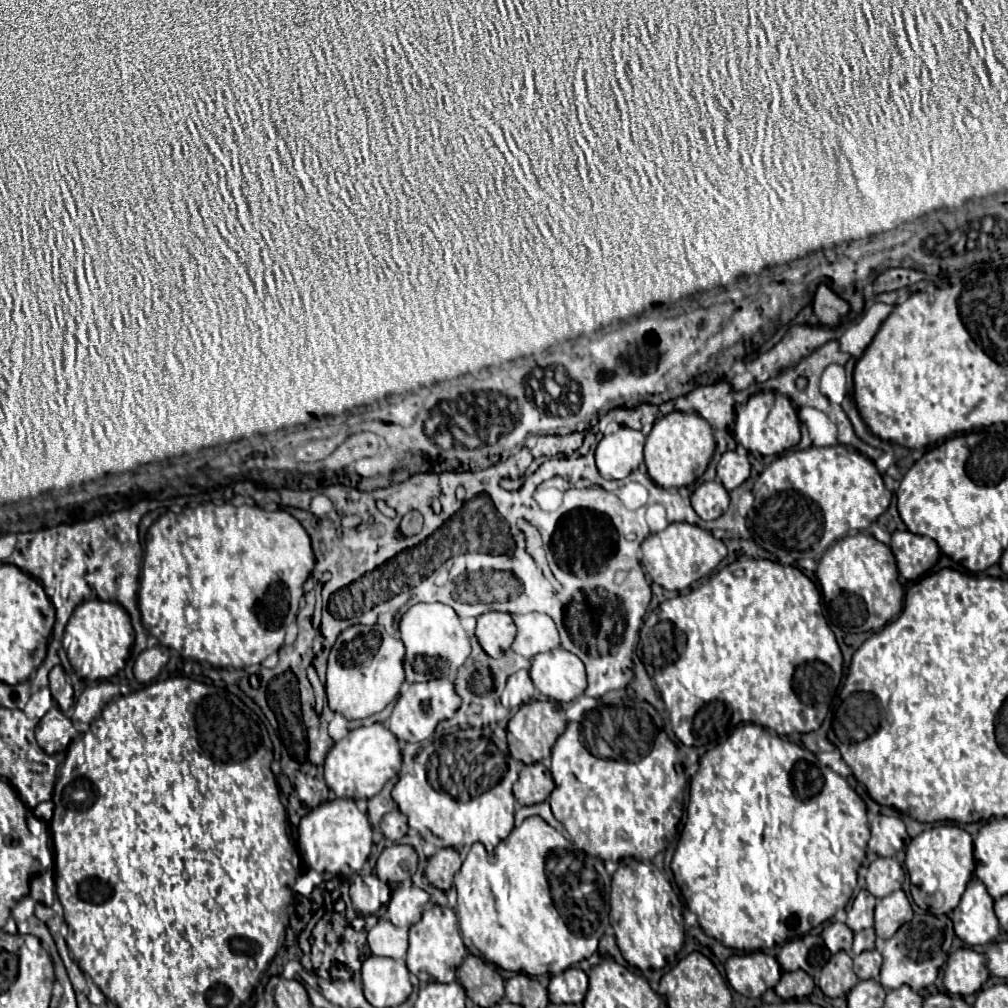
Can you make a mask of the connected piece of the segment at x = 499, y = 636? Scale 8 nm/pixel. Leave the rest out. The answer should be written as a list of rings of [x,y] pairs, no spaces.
[[[485,612],[477,618],[477,640],[491,658],[501,658],[511,648],[515,638],[515,624],[509,614]]]

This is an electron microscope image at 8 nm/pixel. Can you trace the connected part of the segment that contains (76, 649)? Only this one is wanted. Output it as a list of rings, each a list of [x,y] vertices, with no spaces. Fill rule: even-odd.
[[[87,600],[75,608],[69,624],[65,626],[63,648],[79,678],[103,680],[125,668],[125,660],[129,656],[133,640],[135,632],[131,626],[131,618],[121,604],[107,600]]]

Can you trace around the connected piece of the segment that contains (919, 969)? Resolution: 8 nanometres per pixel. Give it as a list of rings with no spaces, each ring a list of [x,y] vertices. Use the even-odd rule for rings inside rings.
[[[905,924],[891,940],[885,940],[883,948],[883,966],[881,966],[881,978],[879,982],[887,988],[899,988],[901,984],[909,984],[915,992],[921,988],[927,988],[935,982],[939,974],[939,968],[943,966],[939,958],[915,962],[909,958],[907,938],[911,932],[911,924]]]

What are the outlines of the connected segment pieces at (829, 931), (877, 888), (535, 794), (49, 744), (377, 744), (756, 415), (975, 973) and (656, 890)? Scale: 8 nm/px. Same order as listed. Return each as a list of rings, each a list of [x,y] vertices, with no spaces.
[[[829,922],[825,924],[821,938],[825,940],[827,948],[831,950],[831,954],[837,954],[839,950],[845,950],[851,954],[851,942],[853,942],[853,932],[843,924],[843,922]]]
[[[875,858],[867,872],[867,890],[875,898],[883,898],[895,890],[901,890],[905,872],[895,858]]]
[[[537,762],[521,770],[519,780],[513,786],[513,794],[521,806],[531,806],[531,804],[545,802],[553,788],[555,784],[551,772],[541,762]]]
[[[53,706],[37,724],[35,728],[37,742],[47,754],[57,754],[65,752],[71,740],[77,736],[77,730],[73,728],[71,720],[57,708]]]
[[[335,714],[335,718],[329,722],[329,736],[335,740],[335,744],[325,760],[325,782],[337,798],[369,800],[375,794],[379,794],[385,782],[397,776],[401,770],[401,750],[397,738],[383,724],[361,726],[351,730],[347,736],[345,734],[347,720],[341,714]]]
[[[761,390],[749,398],[747,404],[737,406],[735,412],[735,440],[749,452],[759,452],[761,456],[781,454],[799,444],[799,418],[791,400],[773,390]]]
[[[959,948],[949,954],[943,984],[951,994],[975,994],[983,986],[983,982],[987,982],[987,978],[989,970],[985,966],[983,954],[971,948]]]
[[[637,860],[619,864],[609,897],[609,922],[615,930],[617,946],[623,958],[639,970],[673,966],[685,937],[681,898],[654,864],[639,862],[639,872],[629,864],[637,866]]]

